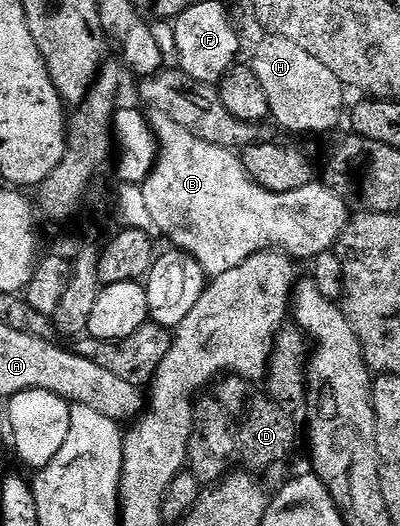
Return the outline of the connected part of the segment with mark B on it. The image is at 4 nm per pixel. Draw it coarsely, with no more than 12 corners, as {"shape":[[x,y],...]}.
{"shape":[[153,112],[153,228],[209,278],[269,246],[329,252],[350,206],[271,193],[233,150]]}

